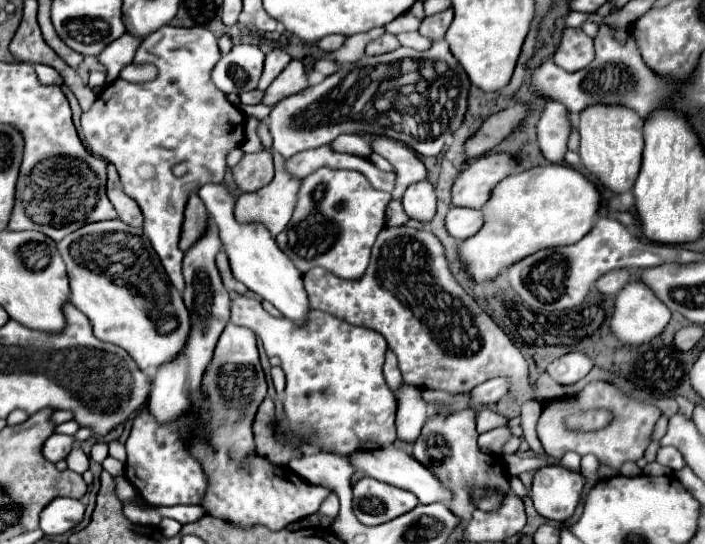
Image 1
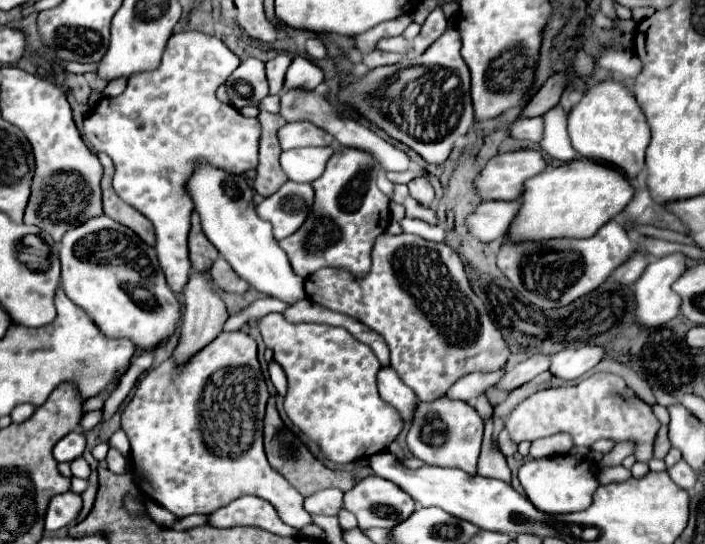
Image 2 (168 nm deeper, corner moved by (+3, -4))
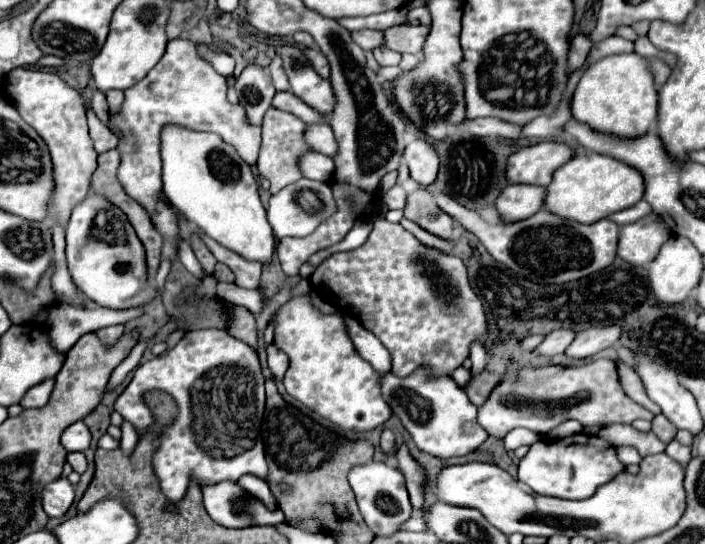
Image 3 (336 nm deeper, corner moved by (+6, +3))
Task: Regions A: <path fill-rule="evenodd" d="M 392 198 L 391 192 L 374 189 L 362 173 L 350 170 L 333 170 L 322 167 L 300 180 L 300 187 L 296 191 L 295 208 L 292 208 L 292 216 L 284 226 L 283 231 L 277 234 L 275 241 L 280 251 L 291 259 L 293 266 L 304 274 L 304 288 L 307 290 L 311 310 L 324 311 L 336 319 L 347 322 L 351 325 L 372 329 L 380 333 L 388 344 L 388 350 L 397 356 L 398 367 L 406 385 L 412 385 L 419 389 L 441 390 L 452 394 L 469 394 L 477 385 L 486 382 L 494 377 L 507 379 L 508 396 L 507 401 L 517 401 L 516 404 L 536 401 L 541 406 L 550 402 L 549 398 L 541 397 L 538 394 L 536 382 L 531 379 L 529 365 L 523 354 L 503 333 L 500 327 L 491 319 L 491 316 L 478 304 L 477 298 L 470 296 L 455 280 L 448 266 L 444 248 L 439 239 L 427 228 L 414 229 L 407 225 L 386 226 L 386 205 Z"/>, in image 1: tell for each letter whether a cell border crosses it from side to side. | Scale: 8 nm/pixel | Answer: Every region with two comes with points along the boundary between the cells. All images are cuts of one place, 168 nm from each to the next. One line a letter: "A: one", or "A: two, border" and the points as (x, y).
A: two, border (386, 226), (376, 235), (367, 266), (358, 278), (342, 278), (320, 266), (303, 273)

